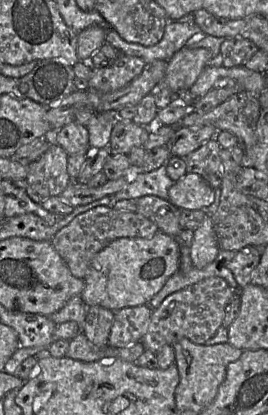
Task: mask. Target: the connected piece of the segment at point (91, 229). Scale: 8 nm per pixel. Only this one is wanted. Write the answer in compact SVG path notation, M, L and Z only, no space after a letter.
M97 206L76 216L53 237L52 244L72 275L84 279L93 257L114 240L152 237L158 231L158 226L141 214L120 212L108 206Z

